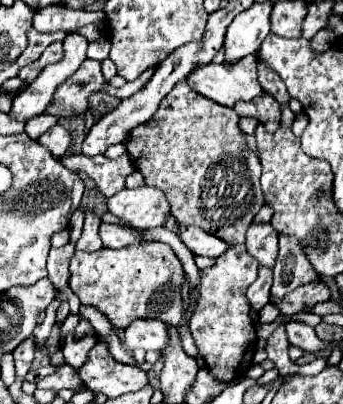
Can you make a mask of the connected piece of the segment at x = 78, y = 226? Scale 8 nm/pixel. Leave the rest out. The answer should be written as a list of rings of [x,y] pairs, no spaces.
[[[80,206],[77,208],[77,210],[75,210],[75,212],[73,212],[70,219],[69,223],[70,243],[76,243],[77,240],[79,240],[83,229],[84,219],[85,219],[85,214]]]

